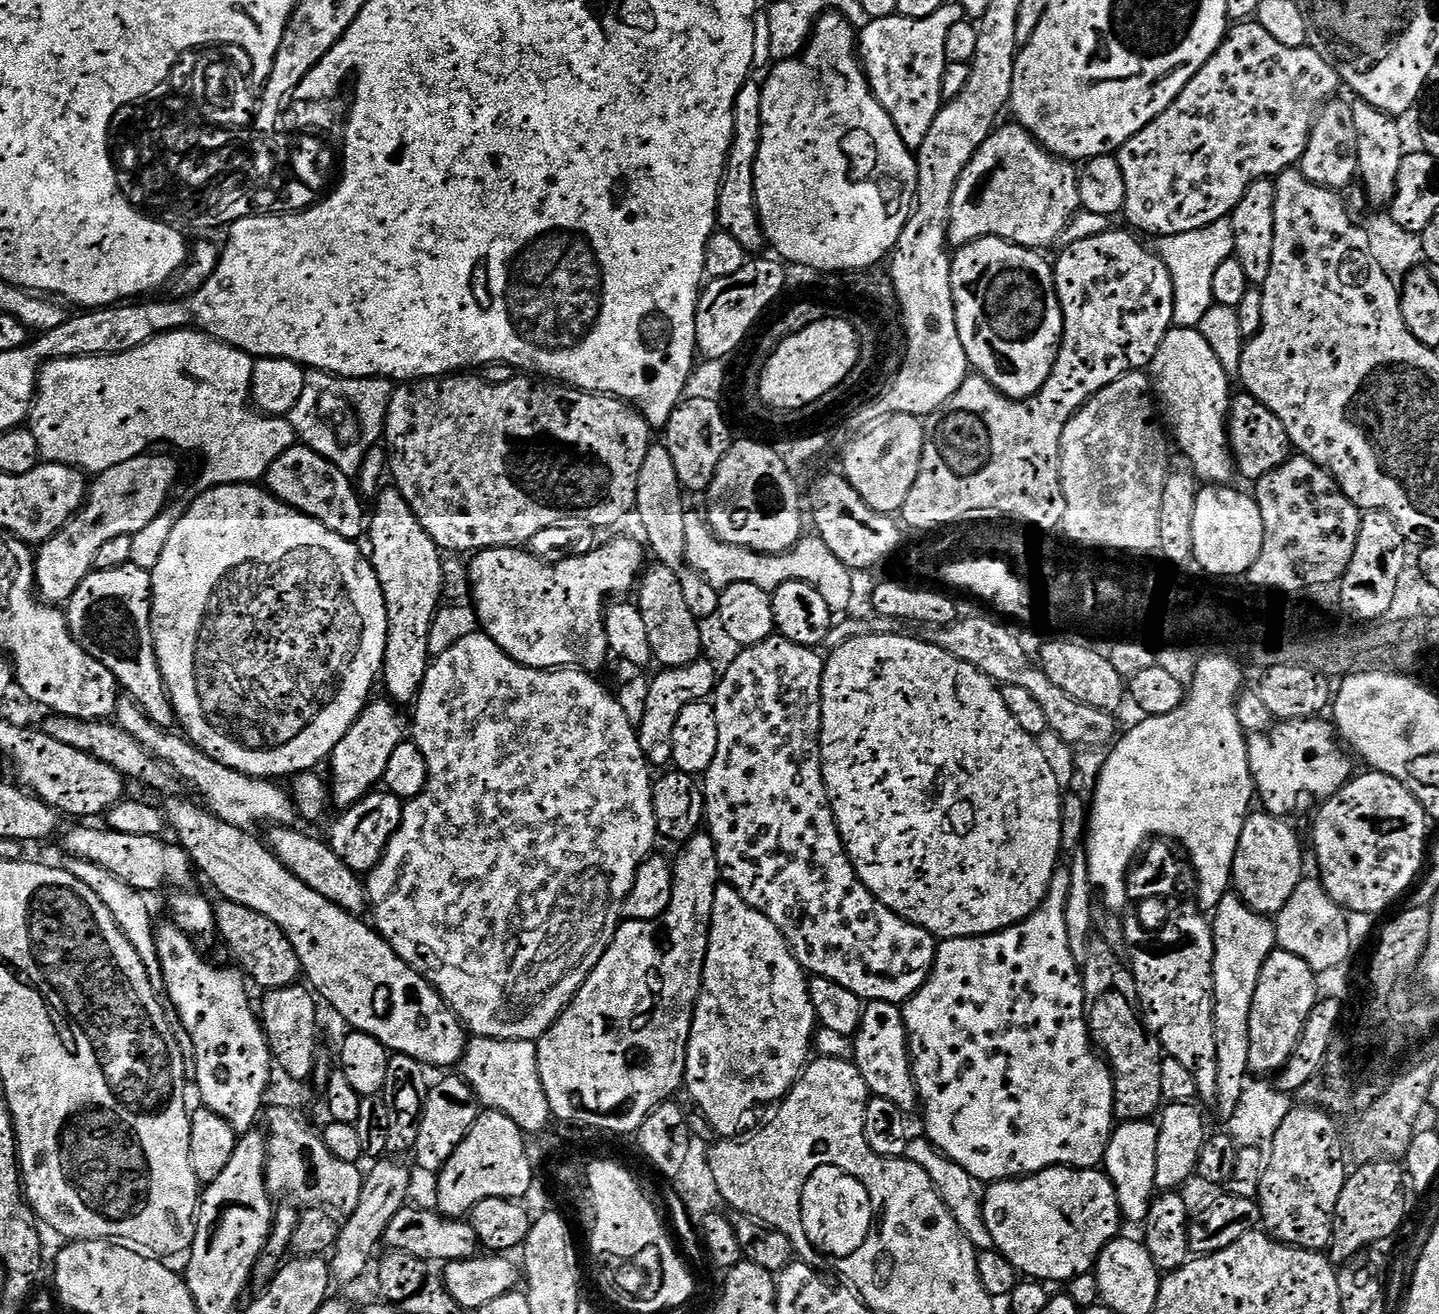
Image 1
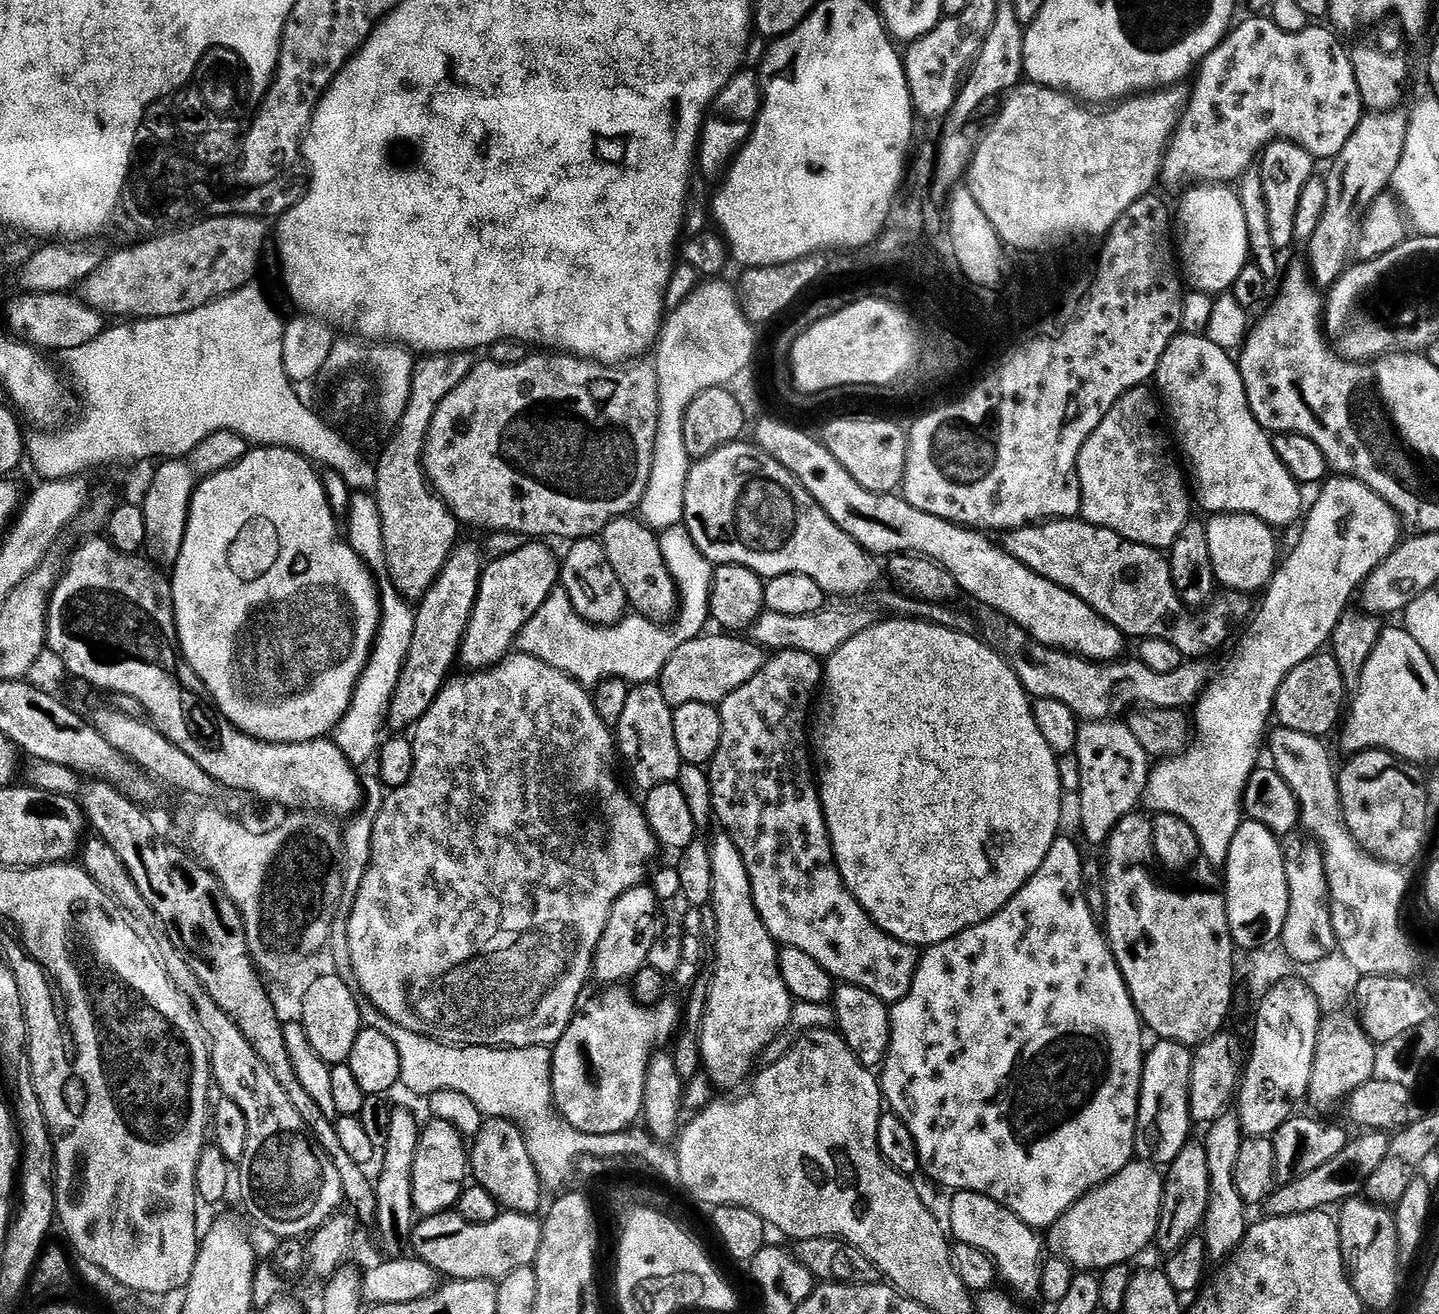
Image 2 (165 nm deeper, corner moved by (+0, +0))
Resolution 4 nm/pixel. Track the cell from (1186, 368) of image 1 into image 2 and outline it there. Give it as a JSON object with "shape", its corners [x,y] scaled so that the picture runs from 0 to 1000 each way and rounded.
{"shape":[[[819,253],[806,274],[804,291],[808,307],[811,313],[812,311],[813,312],[819,342],[823,349],[826,349],[828,352],[828,359],[831,361],[830,374],[833,378],[833,386],[835,384],[839,391],[874,393],[887,403],[899,398],[903,394],[903,389],[905,393],[907,387],[906,377],[903,375],[905,374],[904,369],[901,368],[896,358],[894,358],[891,349],[888,349],[883,331],[879,329],[871,318],[868,304],[866,303],[865,291],[863,291],[861,278],[854,267],[845,263],[837,255]]]}

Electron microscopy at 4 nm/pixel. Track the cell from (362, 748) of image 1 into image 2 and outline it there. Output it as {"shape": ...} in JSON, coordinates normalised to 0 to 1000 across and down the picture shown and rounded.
{"shape":[[[322,412],[317,416],[305,440],[293,456],[283,502],[270,538],[268,548],[271,554],[278,556],[288,552],[295,545],[296,540],[301,537],[302,531],[311,520],[315,511],[313,508],[319,502],[321,487],[332,454],[336,433],[336,427],[333,417],[328,412]]]}

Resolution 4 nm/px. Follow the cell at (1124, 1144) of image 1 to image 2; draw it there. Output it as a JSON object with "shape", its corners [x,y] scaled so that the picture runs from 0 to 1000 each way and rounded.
{"shape":[[[804,791],[803,794],[801,798],[800,795],[795,810],[795,820],[792,827],[792,855],[789,876],[793,881],[800,884],[801,887],[812,887],[819,881],[819,878],[822,875],[823,871],[826,870],[828,865],[826,864],[828,863],[828,858],[830,859],[827,843],[827,820],[828,820],[830,801],[826,795],[819,795],[815,791]]]}

